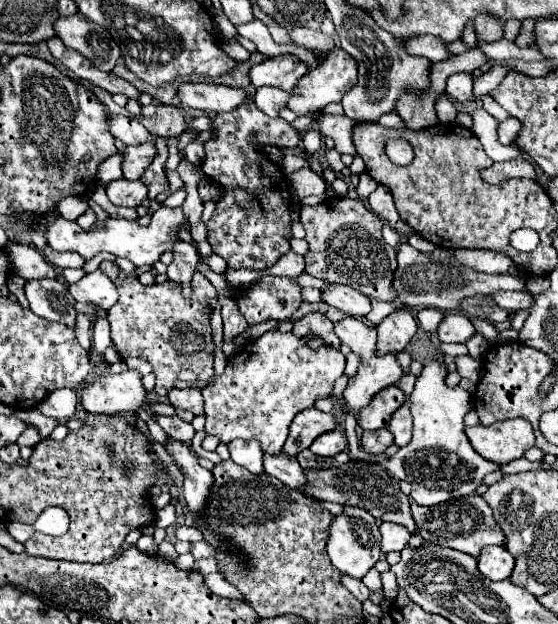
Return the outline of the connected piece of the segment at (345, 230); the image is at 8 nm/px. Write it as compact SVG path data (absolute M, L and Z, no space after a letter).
M332 197L314 207L302 207L300 223L306 229L306 241L310 245L306 259L306 273L350 285L370 299L394 301L398 297L392 287L396 263L396 251L384 243L382 227L384 221L374 217L370 209L360 199Z

